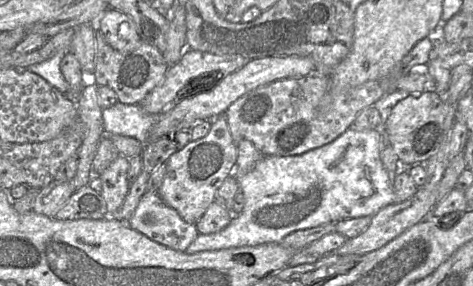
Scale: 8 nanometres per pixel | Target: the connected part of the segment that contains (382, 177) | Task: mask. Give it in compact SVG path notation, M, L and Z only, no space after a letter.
M350 127L332 142L303 154L263 156L246 175L237 180L244 196L240 214L219 232L199 233L185 252L194 254L208 250L280 243L284 237L298 230L345 219L372 217L383 207L395 203L393 175L384 168L380 158L381 140L379 129L360 131Z

